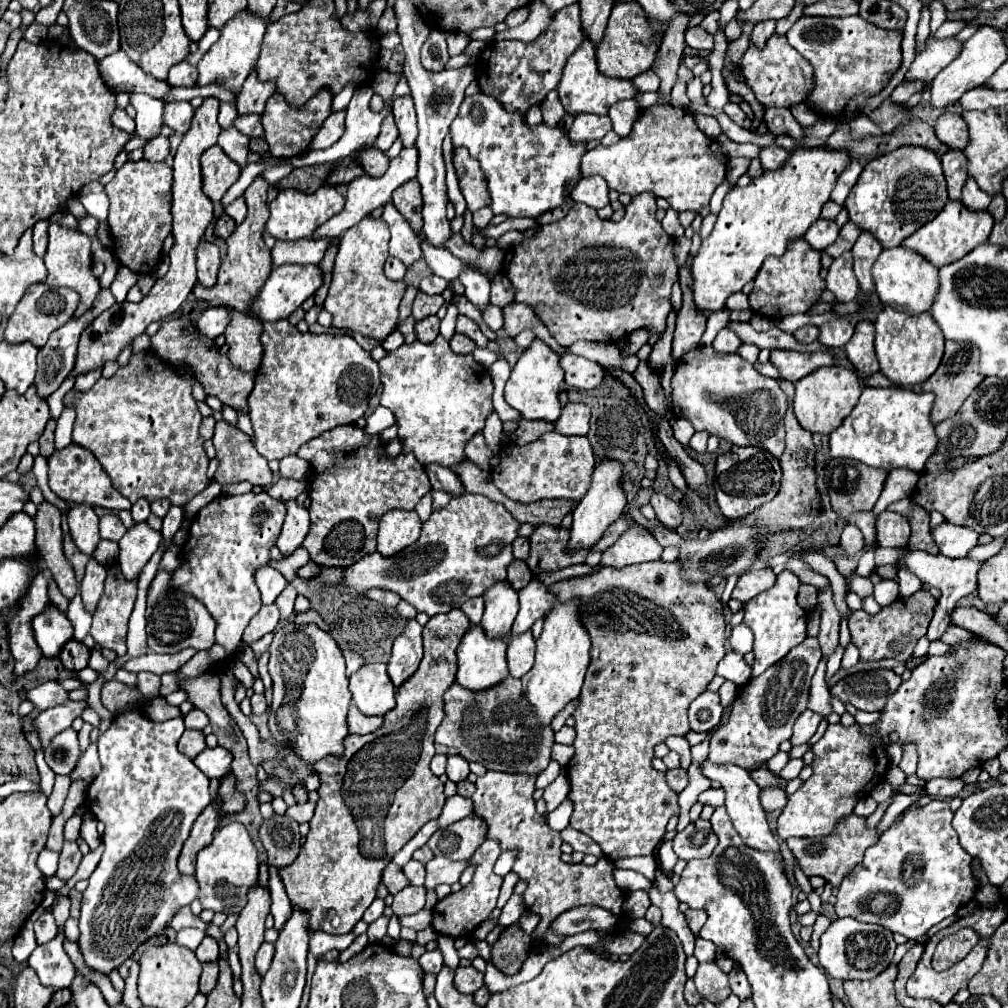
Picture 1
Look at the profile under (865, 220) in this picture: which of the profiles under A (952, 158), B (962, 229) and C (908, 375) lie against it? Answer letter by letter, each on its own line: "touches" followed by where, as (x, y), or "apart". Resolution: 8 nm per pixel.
A: touches (943, 176)
B: touches (927, 223)
C: apart

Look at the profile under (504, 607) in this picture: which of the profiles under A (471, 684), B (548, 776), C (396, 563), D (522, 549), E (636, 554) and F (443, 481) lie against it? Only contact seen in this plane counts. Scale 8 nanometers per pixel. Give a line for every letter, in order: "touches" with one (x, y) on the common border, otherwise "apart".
A: touches (487, 635)
B: apart
C: touches (494, 585)
D: apart
E: apart
F: apart

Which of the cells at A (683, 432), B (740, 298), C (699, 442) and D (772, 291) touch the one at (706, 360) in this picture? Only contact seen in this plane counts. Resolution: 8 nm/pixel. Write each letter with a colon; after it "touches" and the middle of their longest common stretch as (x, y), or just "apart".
A: touches (688, 421)
B: apart
C: touches (704, 431)
D: apart

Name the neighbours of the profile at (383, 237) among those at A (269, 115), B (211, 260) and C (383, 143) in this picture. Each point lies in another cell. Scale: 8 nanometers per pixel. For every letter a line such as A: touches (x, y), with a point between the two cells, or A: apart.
A: apart
B: apart
C: apart

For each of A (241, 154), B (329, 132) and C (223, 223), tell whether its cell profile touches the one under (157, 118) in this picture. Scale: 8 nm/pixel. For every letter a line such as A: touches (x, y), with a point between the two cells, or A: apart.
A: apart
B: apart
C: apart

